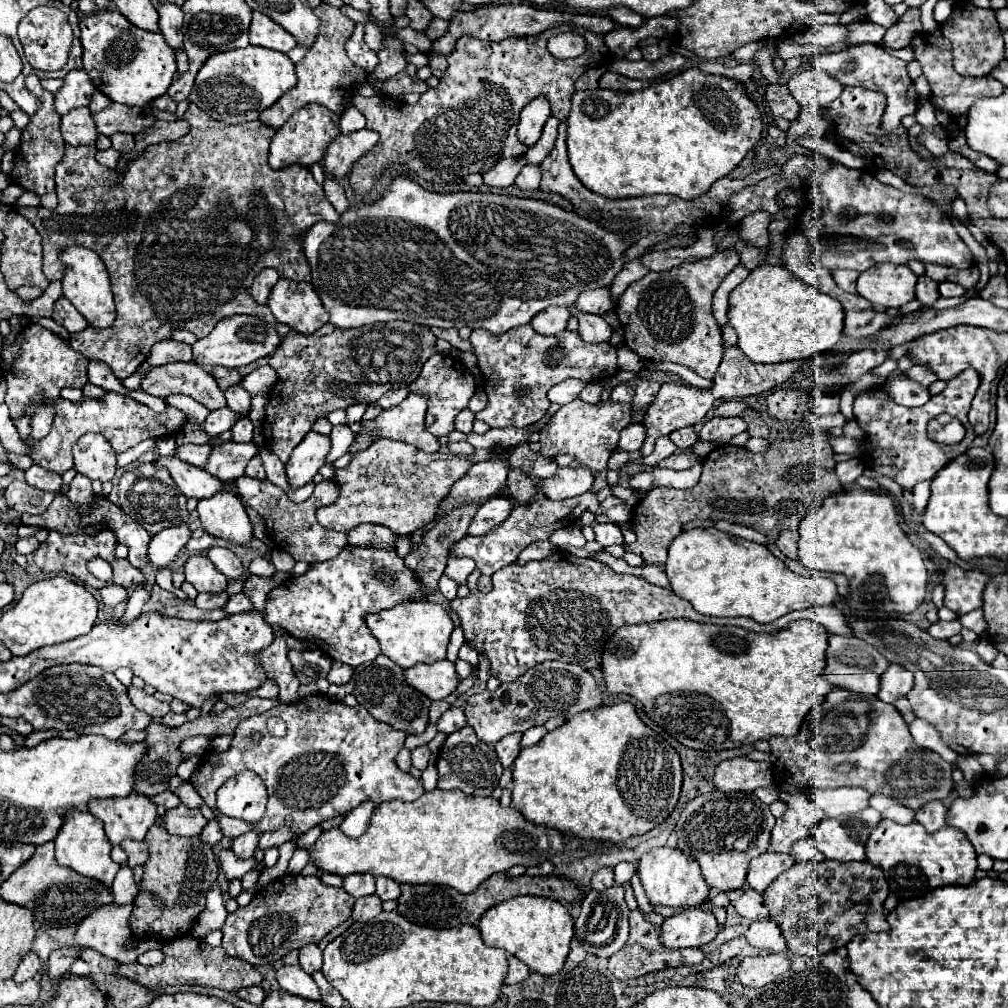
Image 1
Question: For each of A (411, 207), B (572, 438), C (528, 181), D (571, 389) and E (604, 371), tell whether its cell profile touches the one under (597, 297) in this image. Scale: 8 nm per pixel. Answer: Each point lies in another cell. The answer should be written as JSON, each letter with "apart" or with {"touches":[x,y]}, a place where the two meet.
{"A":{"touches":[589,289]},"B":"apart","C":"apart","D":"apart","E":"apart"}

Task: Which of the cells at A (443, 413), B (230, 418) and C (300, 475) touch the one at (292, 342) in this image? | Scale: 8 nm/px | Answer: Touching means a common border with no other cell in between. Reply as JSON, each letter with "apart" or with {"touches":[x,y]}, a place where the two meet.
{"A":{"touches":[421,367]},"B":"apart","C":{"touches":[296,446]}}

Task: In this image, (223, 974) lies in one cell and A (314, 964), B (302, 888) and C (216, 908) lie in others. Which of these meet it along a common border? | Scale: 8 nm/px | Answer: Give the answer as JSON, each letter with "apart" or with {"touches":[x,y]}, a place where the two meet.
{"A":"apart","B":{"touches":[236,956]},"C":{"touches":[196,937]}}

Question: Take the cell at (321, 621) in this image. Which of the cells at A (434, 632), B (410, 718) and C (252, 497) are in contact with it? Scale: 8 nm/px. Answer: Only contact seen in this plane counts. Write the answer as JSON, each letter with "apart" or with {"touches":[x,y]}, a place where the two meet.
{"A":{"touches":[384,610]},"B":{"touches":[368,662]},"C":{"touches":[330,558]}}

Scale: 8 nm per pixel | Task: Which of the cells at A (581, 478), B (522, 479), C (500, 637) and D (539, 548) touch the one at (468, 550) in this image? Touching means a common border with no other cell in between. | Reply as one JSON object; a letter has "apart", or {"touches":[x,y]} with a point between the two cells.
{"A":{"touches":[566,498]},"B":{"touches":[528,504]},"C":{"touches":[503,566]},"D":{"touches":[529,544]}}

